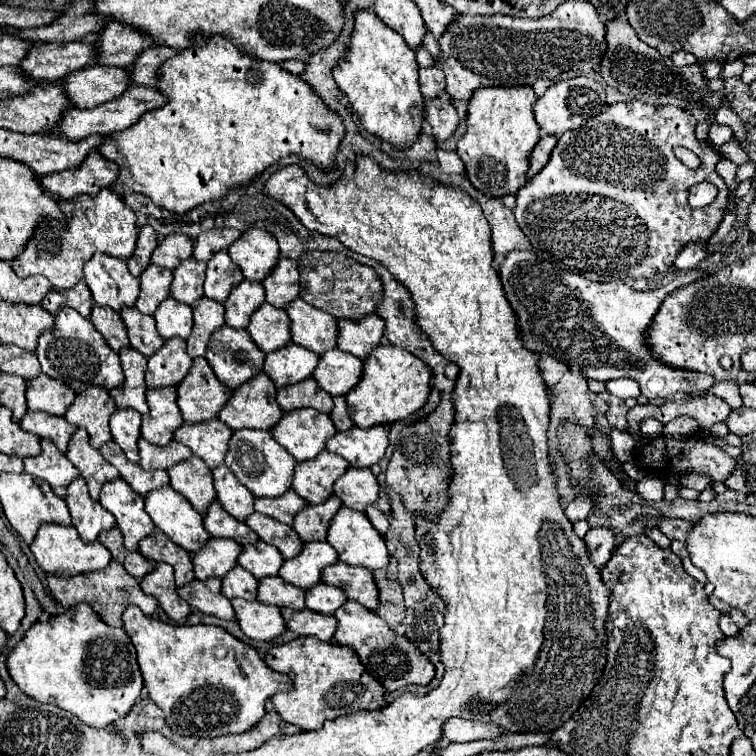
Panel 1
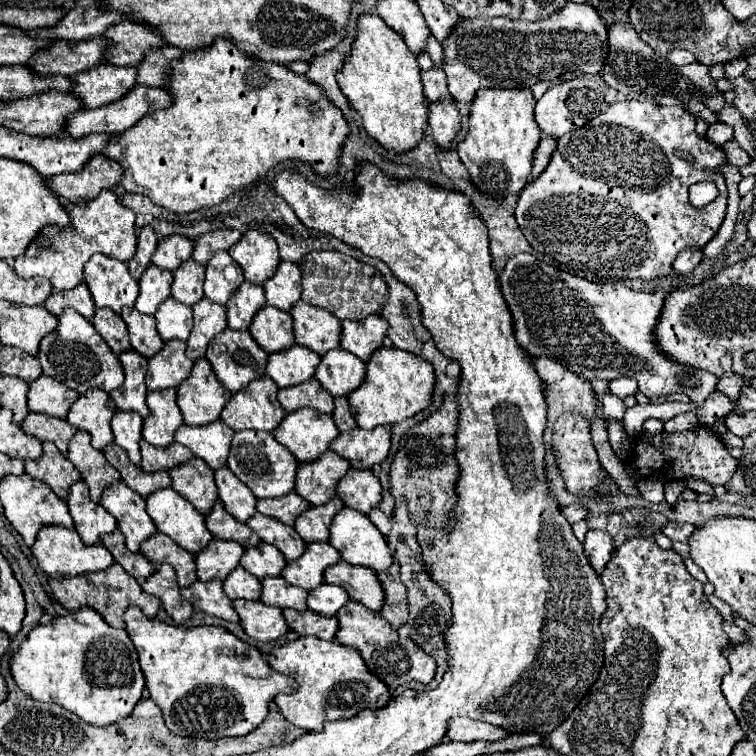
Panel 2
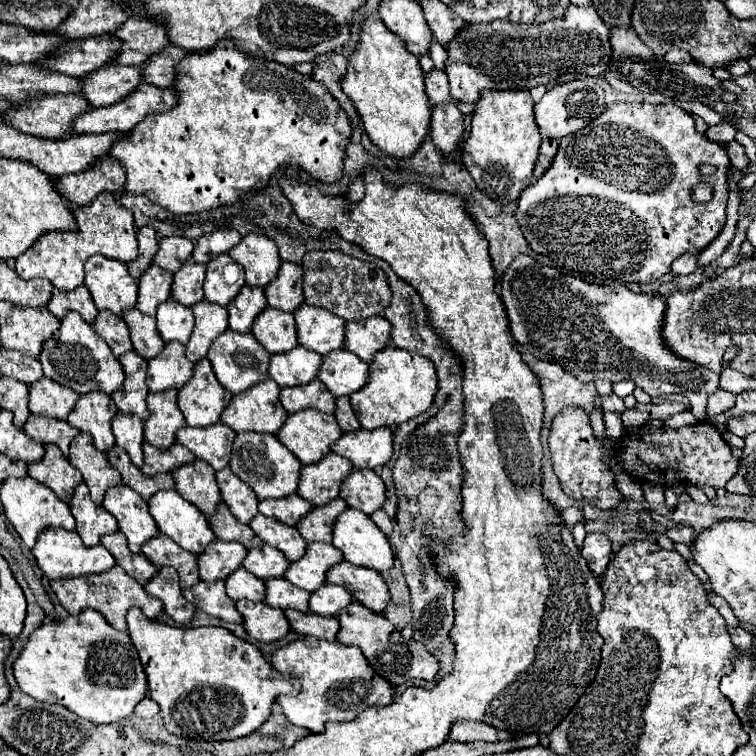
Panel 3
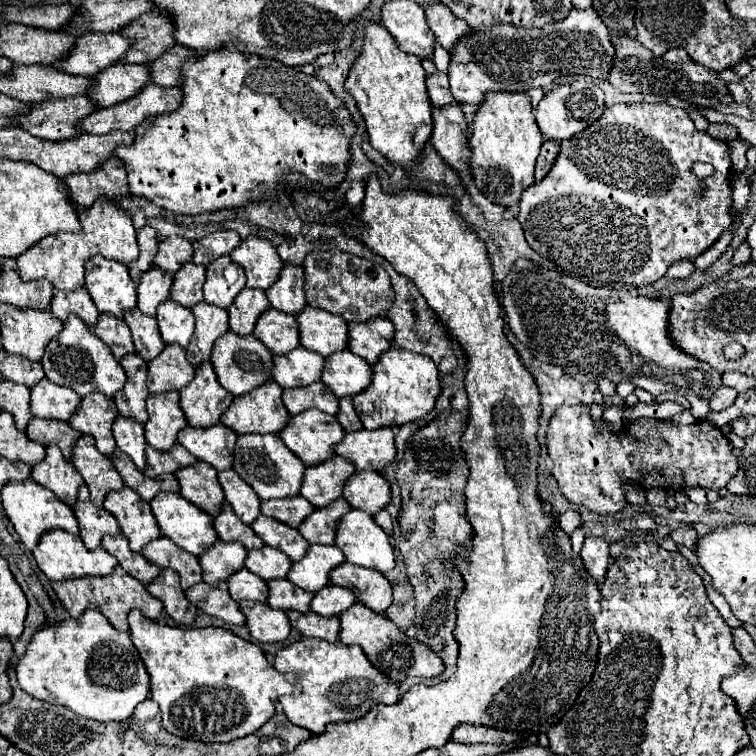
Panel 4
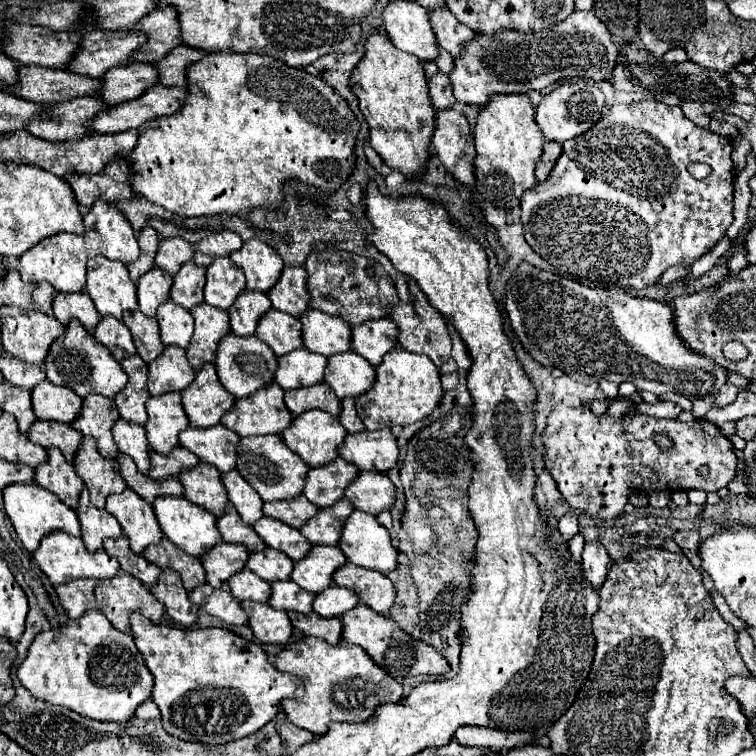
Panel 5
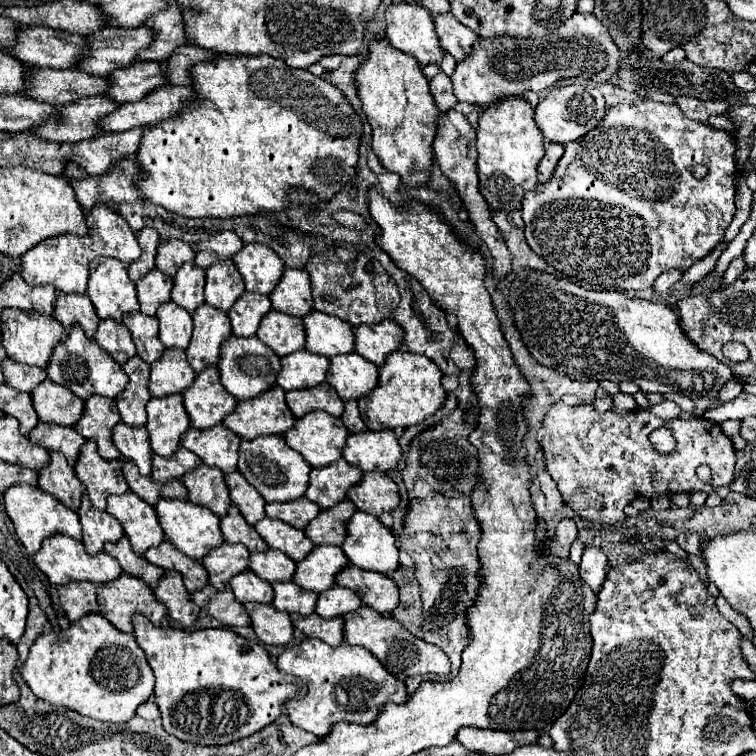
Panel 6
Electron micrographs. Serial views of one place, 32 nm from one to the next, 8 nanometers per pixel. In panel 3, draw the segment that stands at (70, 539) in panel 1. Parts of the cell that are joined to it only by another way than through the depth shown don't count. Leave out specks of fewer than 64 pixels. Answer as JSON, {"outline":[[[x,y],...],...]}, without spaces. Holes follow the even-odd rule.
{"outline":[[[62,528],[44,530],[42,536],[38,538],[36,546],[32,548],[32,554],[38,562],[38,568],[50,580],[76,578],[76,576],[82,576],[82,574],[100,574],[100,572],[108,572],[112,566],[116,566],[116,560],[112,558],[112,554],[106,548],[102,548],[102,546],[86,548],[76,532],[68,532],[68,530],[62,530]]]}

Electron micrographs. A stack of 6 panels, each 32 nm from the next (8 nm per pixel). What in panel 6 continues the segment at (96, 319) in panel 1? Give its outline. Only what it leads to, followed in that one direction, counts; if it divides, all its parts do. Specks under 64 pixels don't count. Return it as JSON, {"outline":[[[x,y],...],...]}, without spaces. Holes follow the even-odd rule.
{"outline":[[[102,320],[96,330],[96,344],[104,348],[118,364],[128,362],[136,356],[136,346],[130,338],[130,332],[124,324],[118,324],[114,320]]]}

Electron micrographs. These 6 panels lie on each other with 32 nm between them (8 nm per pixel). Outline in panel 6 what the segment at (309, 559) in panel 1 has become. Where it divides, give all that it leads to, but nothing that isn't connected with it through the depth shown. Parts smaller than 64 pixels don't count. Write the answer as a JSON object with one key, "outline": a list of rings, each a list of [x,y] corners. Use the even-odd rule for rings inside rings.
{"outline":[[[316,546],[304,560],[296,564],[294,582],[316,594],[332,588],[336,576],[348,566],[348,558],[340,546]]]}

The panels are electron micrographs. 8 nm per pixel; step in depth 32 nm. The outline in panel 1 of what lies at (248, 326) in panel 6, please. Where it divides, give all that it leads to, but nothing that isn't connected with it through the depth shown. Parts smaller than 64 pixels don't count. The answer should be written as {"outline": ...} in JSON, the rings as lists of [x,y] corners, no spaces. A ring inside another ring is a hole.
{"outline":[[[242,280],[242,284],[230,292],[224,304],[226,324],[230,328],[246,328],[254,310],[258,310],[264,302],[264,286],[260,282]]]}

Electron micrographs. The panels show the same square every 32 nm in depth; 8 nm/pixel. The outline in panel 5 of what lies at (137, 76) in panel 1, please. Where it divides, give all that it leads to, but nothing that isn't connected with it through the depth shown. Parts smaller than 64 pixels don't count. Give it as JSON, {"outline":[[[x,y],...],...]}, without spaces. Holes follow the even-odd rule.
{"outline":[[[186,44],[176,46],[164,60],[160,60],[158,66],[158,78],[160,84],[164,86],[180,86],[184,88],[188,78],[186,78],[186,66],[194,64],[196,60],[202,60],[204,52],[198,48],[188,48]]]}

